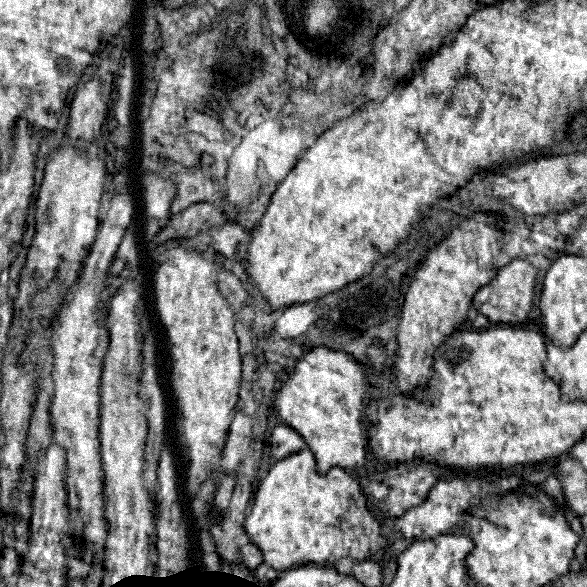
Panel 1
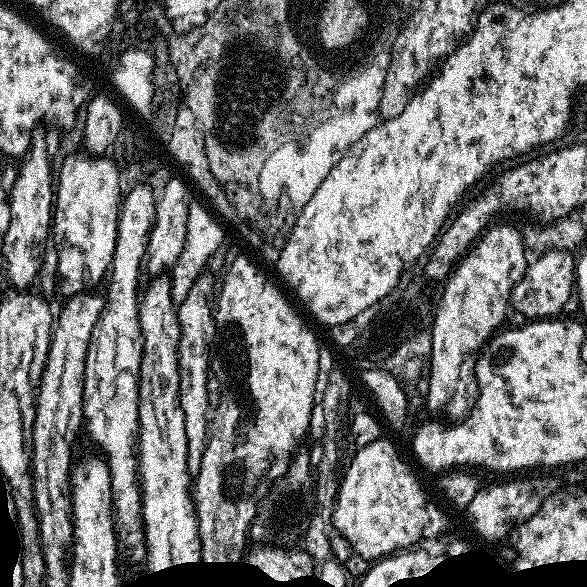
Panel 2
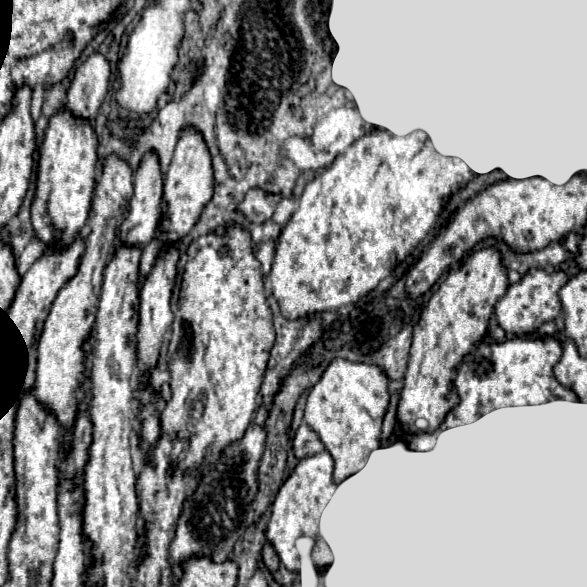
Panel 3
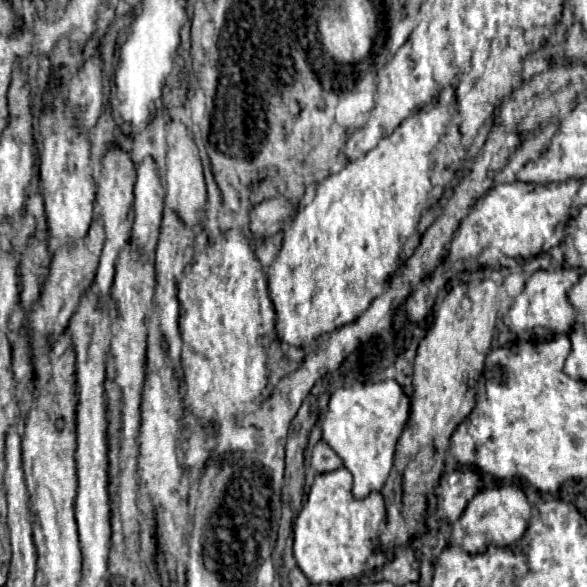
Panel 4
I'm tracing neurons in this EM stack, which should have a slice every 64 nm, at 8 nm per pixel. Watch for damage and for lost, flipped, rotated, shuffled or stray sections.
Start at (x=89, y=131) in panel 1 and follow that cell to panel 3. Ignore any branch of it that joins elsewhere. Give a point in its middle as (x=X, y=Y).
(x=90, y=87)

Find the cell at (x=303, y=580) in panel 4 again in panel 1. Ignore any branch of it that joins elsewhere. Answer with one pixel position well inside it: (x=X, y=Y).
(x=250, y=556)

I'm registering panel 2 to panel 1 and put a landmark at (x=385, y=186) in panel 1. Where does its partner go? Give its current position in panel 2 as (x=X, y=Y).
(x=411, y=195)

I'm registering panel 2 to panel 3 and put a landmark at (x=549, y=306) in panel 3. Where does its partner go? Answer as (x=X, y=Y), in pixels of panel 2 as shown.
(x=568, y=284)

